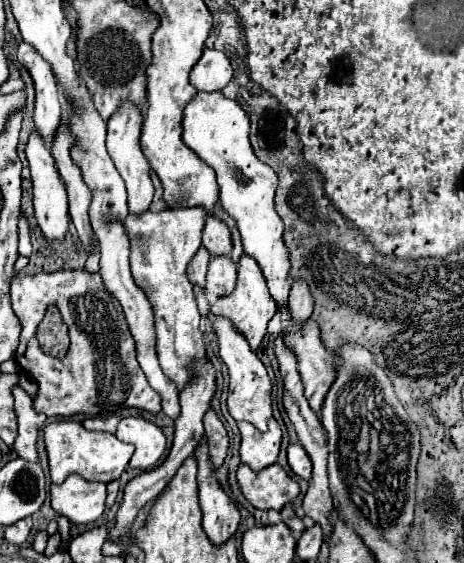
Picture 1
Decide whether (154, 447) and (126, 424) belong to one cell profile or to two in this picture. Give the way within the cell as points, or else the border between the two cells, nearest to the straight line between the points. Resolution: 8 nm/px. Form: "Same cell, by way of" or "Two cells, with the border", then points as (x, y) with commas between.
Same cell, by way of (137, 432)

